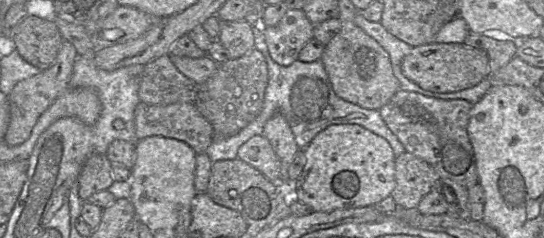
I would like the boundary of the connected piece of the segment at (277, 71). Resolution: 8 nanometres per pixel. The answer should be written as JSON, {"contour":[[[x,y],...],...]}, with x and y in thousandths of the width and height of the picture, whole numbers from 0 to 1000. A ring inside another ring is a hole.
{"contour":[[[483,92],[465,113],[469,206],[482,223],[493,286],[493,353],[483,450],[472,492],[436,563],[423,576],[399,576],[392,555],[392,584],[379,626],[379,647],[390,681],[434,668],[439,618],[461,576],[480,567],[489,508],[506,471],[515,471],[524,492],[551,626],[559,626],[586,555],[605,529],[654,521],[708,580],[728,660],[746,639],[743,609],[708,521],[695,462],[665,454],[618,399],[588,252],[572,265],[544,252],[531,277],[509,269],[494,227],[483,143],[485,126]]]}

